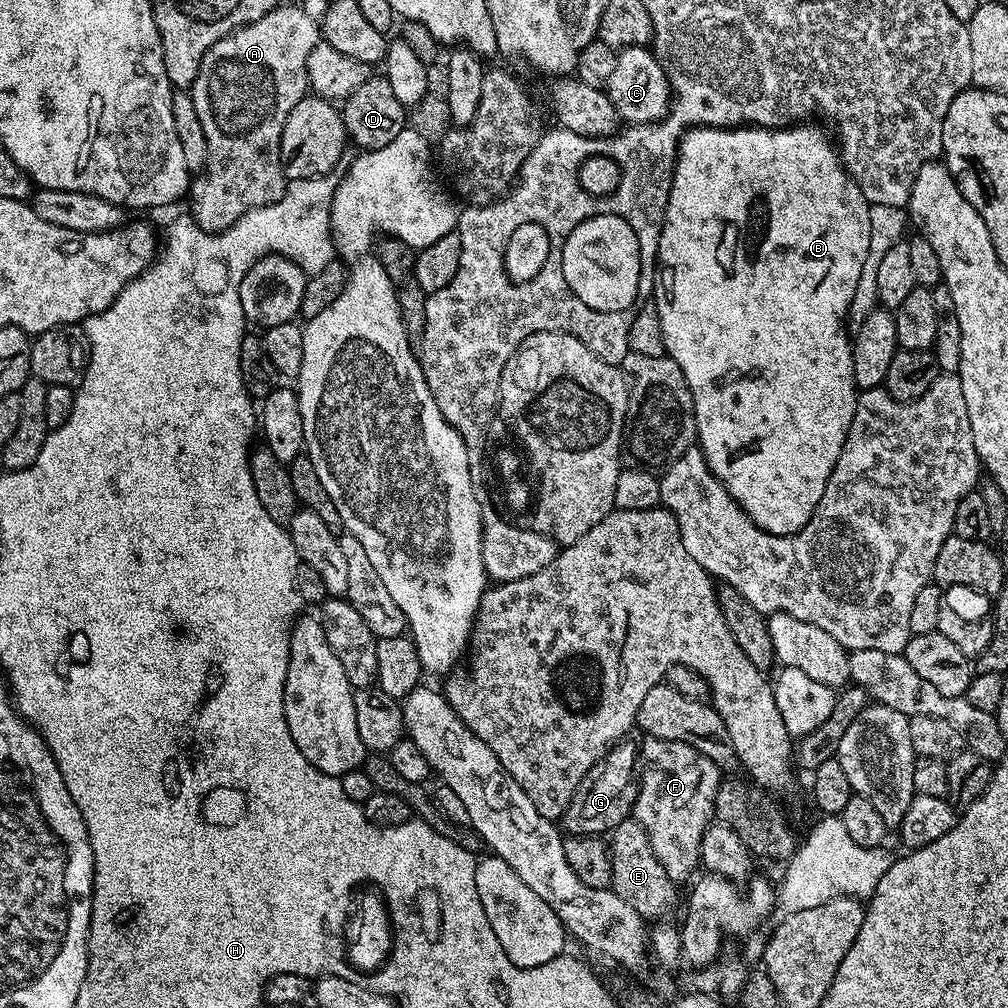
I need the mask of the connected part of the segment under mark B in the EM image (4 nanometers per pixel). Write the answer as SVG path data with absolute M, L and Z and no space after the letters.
M808 124L786 128L701 128L685 131L676 150L676 165L668 204L664 208L664 224L660 227L656 251L656 281L651 299L662 322L662 342L667 356L682 370L690 386L696 415L696 440L704 453L708 468L738 501L744 513L759 528L775 536L793 536L810 522L822 490L842 454L850 422L854 418L858 389L854 382L852 341L846 327L850 298L858 287L858 277L870 250L870 205L862 190L844 169L837 145L832 144L816 128Z

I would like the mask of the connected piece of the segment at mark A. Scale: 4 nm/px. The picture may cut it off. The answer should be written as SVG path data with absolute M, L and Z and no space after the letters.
M285 3L283 6L275 8L273 12L267 12L262 18L237 28L235 32L230 33L226 38L214 42L214 46L210 46L210 50L202 58L202 66L198 70L198 78L194 78L192 83L190 93L194 107L198 112L198 119L202 122L203 133L206 136L206 160L202 171L190 184L190 197L192 196L190 215L195 220L196 225L207 232L225 232L227 228L232 227L234 222L238 222L238 218L242 218L242 214L246 214L255 208L278 202L278 198L282 198L284 193L286 177L284 175L284 167L280 161L282 130L286 126L286 118L290 114L290 110L294 110L294 106L298 106L298 102L309 91L306 62L310 58L310 50L314 50L314 46L321 43L322 40L317 17L312 17L304 8L295 8L294 5L287 4Z

